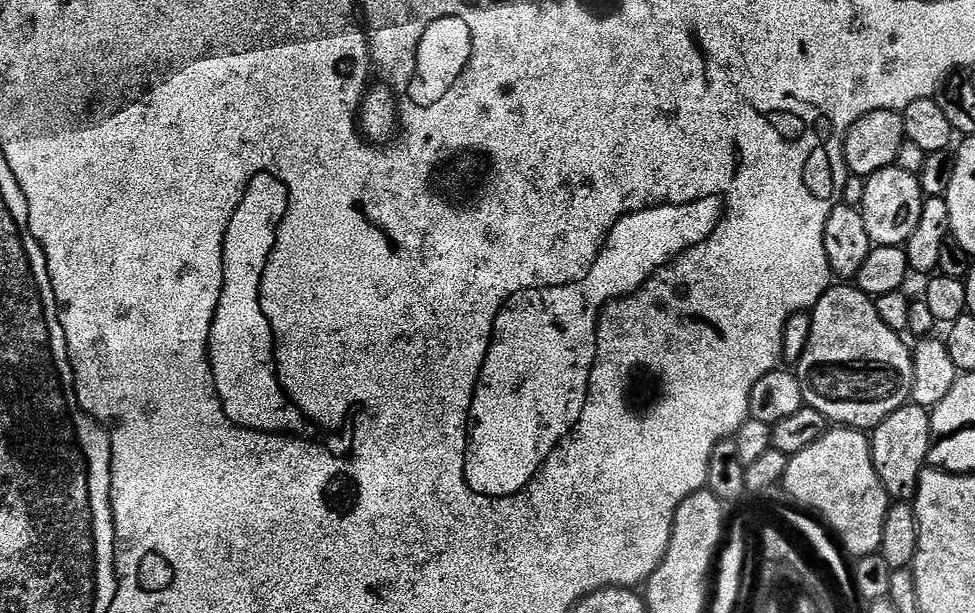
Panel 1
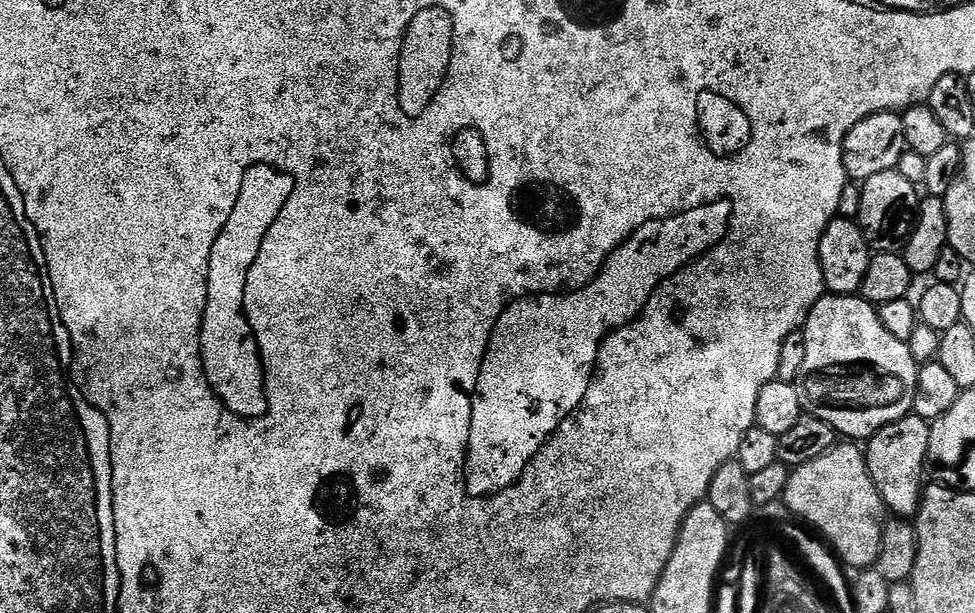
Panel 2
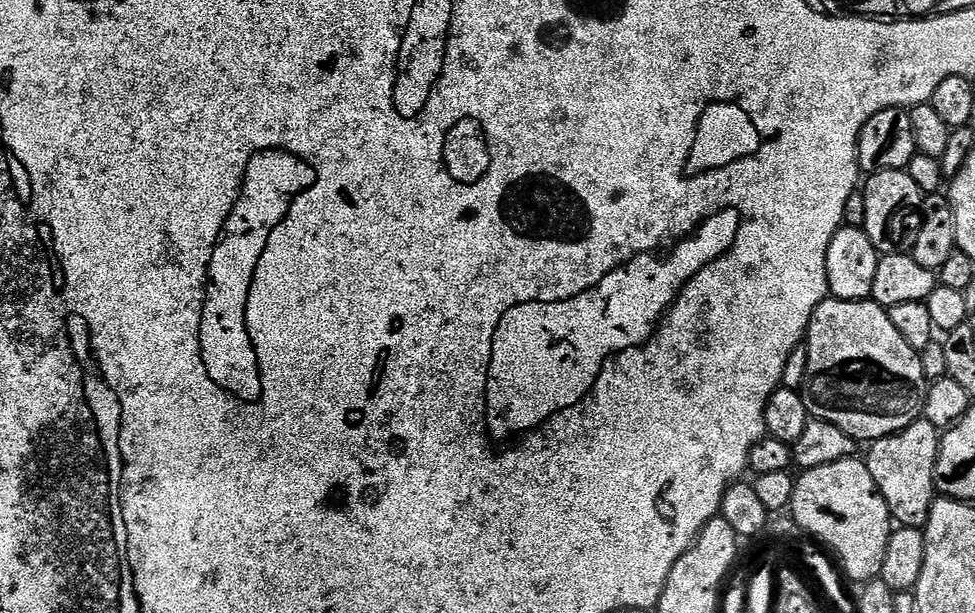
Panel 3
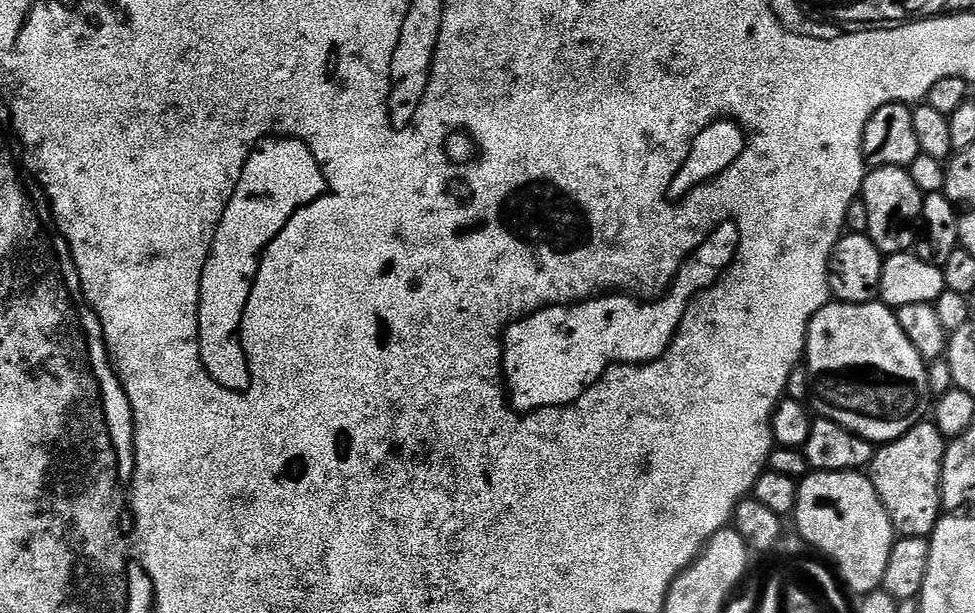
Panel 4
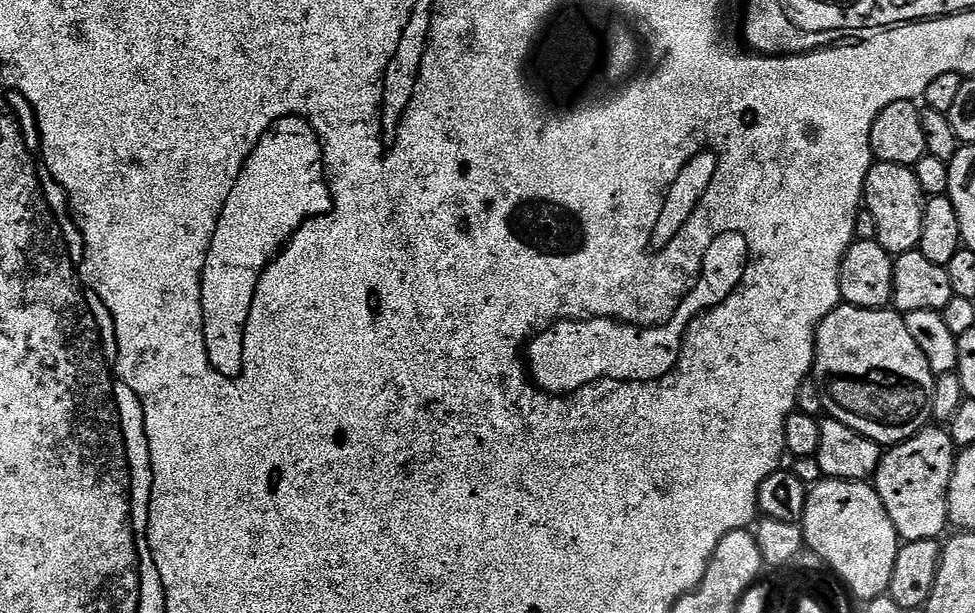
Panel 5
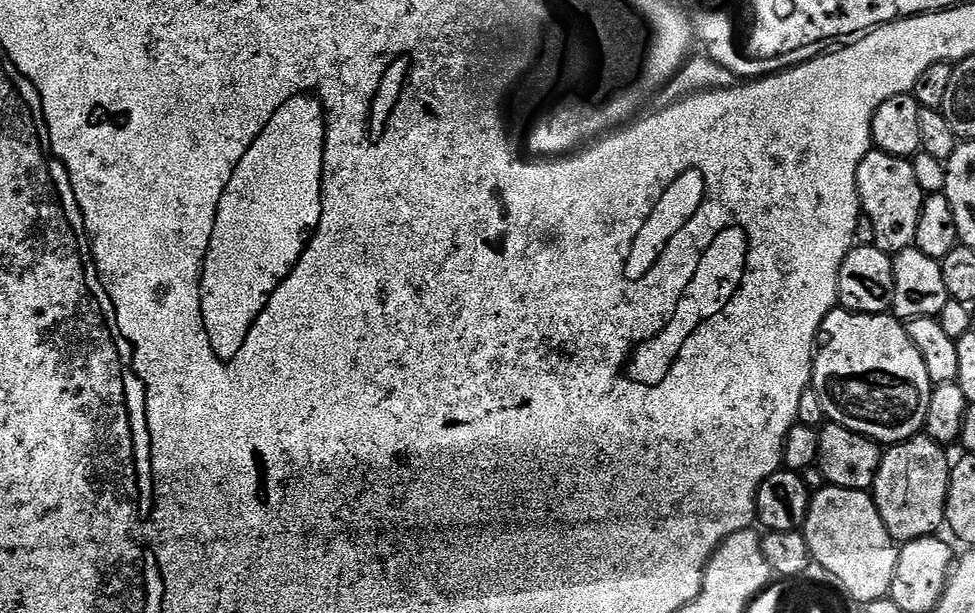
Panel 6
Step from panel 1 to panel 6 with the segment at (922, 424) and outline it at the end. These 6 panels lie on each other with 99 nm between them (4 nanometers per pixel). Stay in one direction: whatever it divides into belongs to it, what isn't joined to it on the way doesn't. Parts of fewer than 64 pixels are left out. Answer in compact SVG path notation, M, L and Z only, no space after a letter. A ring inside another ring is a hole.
M917 434L911 440L893 444L881 455L876 480L872 483L870 495L876 502L876 509L886 526L886 530L897 545L908 544L923 536L939 533L946 517L944 511L948 505L948 478L950 459L943 447L934 443L927 434Z

